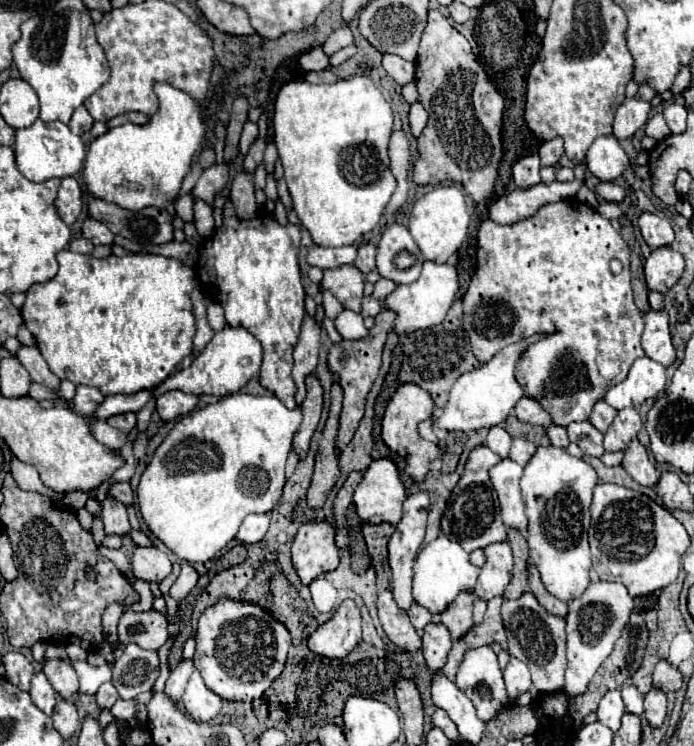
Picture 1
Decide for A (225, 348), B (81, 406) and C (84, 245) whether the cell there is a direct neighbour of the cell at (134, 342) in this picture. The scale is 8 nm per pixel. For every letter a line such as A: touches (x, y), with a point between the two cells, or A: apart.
A: touches (166, 378)
B: touches (92, 386)
C: touches (78, 252)

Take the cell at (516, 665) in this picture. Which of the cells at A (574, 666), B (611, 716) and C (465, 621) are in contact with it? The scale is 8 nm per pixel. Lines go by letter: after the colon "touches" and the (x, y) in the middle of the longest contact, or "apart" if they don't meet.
A: apart
B: apart
C: apart

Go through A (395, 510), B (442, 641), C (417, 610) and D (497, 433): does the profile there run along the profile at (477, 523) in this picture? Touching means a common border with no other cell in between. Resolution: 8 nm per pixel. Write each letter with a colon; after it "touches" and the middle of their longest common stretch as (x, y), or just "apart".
A: apart
B: apart
C: apart
D: touches (493, 450)

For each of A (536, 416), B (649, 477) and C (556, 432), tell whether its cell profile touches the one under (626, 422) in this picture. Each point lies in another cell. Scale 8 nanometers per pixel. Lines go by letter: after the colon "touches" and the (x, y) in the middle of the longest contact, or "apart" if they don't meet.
A: apart
B: touches (628, 442)
C: apart

